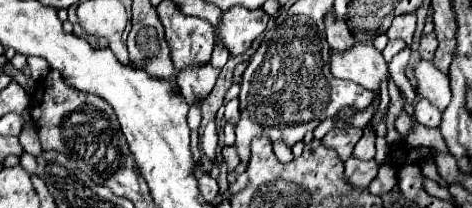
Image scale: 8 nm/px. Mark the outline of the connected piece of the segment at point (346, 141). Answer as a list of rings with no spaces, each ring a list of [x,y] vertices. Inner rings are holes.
[[[350,125],[346,129],[332,129],[322,143],[330,145],[332,149],[336,149],[336,153],[342,157],[342,161],[346,161],[352,155],[352,149],[356,145],[356,141],[362,137],[362,129]]]

